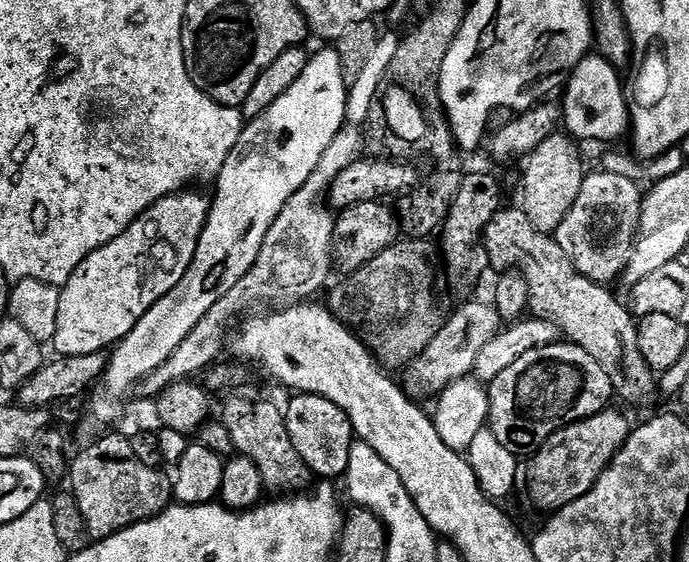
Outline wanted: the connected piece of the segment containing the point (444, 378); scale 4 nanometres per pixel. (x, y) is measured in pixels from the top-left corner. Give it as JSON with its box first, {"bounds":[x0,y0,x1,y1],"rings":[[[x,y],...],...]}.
{"bounds":[404,302,501,398],"rings":[[[470,302],[460,307],[453,315],[451,313],[434,336],[434,341],[430,342],[422,355],[410,363],[406,372],[408,380],[404,382],[408,394],[416,398],[430,394],[434,396],[440,394],[452,382],[469,377],[475,371],[478,354],[490,341],[499,337],[501,330],[501,318],[491,303]]]}

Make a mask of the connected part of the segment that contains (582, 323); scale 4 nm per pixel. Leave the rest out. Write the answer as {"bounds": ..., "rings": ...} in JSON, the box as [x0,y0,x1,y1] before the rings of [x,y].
{"bounds":[482,207,658,404],"rings":[[[503,207],[491,219],[484,231],[482,247],[487,254],[488,265],[495,273],[501,274],[507,270],[517,268],[527,282],[528,310],[535,319],[554,322],[561,327],[563,335],[573,344],[586,350],[598,366],[605,371],[611,382],[613,393],[626,402],[636,404],[646,401],[657,391],[658,382],[646,358],[642,355],[640,342],[638,342],[639,323],[637,317],[632,315],[631,309],[624,305],[610,292],[605,285],[600,285],[595,280],[586,278],[566,255],[566,250],[555,240],[553,235],[538,231],[530,224],[521,207]]]}

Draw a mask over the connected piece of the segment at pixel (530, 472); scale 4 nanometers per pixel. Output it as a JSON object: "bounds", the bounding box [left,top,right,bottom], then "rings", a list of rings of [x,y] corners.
{"bounds":[524,408,631,514],"rings":[[[607,408],[598,415],[579,420],[554,433],[539,451],[532,454],[527,468],[525,465],[524,480],[526,476],[529,502],[545,514],[550,514],[588,493],[628,441],[631,429],[631,422],[622,413]]]}

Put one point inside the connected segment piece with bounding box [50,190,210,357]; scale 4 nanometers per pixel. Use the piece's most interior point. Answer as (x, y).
(107, 296)

